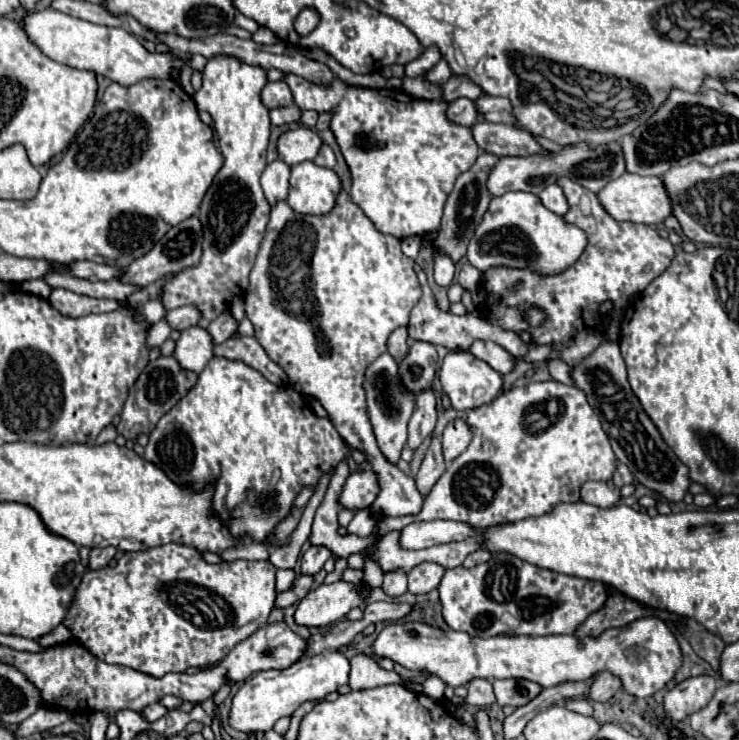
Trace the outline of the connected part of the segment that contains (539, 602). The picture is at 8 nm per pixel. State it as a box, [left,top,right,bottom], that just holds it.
[439,553,607,637]

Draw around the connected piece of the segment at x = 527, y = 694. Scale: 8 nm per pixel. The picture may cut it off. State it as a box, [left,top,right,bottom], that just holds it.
[493,679,543,707]

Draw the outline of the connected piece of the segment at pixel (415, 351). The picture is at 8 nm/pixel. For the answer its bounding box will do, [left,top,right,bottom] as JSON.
[399,341,437,393]

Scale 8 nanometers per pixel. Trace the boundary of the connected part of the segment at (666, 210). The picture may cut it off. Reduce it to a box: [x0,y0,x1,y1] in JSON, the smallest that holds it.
[597,173,673,225]

